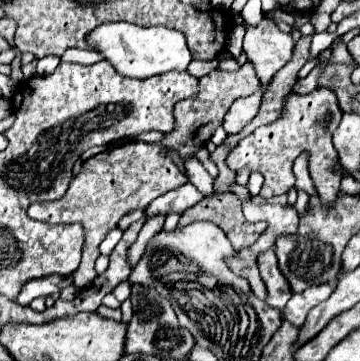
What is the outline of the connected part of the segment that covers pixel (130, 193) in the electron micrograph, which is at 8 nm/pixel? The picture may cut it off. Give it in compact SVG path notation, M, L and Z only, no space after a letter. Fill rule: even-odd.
M130 142L122 146L114 146L104 150L102 154L84 162L84 168L78 176L74 176L68 192L58 202L34 202L28 208L28 216L32 220L48 222L48 224L72 224L82 222L85 234L85 245L81 262L73 273L73 284L82 289L90 284L96 276L95 261L100 256L99 245L104 236L118 226L118 220L142 206L148 206L154 198L166 194L188 182L188 174L180 168L172 158L162 154L164 142Z

